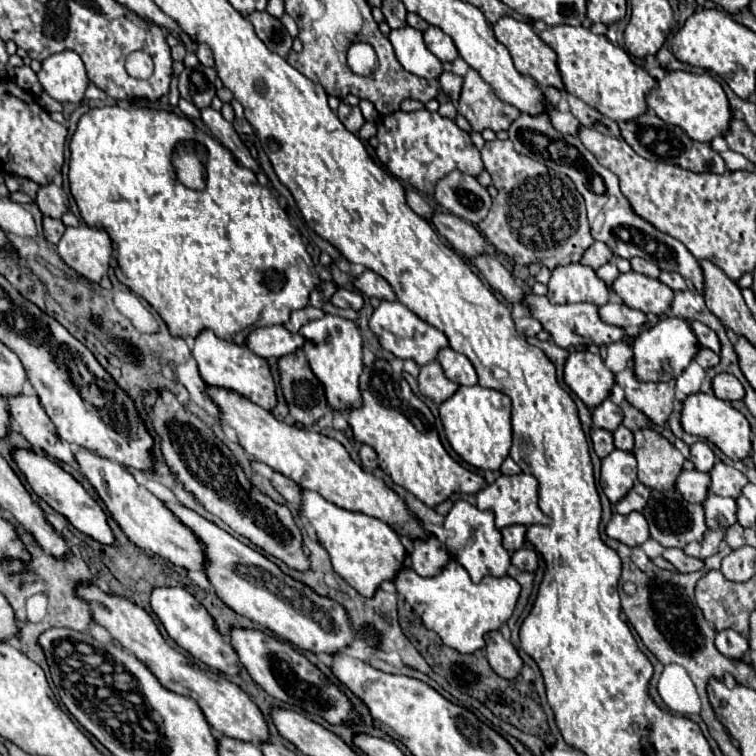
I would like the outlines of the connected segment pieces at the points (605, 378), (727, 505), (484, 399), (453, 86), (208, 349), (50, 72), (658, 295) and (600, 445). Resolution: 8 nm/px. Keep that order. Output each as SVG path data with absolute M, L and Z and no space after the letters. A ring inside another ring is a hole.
M571 351L565 361L567 387L589 407L597 407L605 397L609 397L615 383L615 375L603 365L599 355L589 351Z
M709 493L703 501L705 507L705 523L707 527L715 529L717 525L731 527L737 523L737 505L731 497L721 497L715 493Z
M481 385L459 387L453 397L439 405L439 417L453 451L477 469L499 471L511 449L511 399Z
M443 71L439 75L439 83L441 83L441 89L445 95L449 95L449 99L453 103L457 103L457 97L461 93L461 85L463 85L463 77L461 75L455 75L451 71Z
M203 329L195 337L193 357L199 365L199 373L205 383L209 383L213 387L223 387L223 389L235 391L235 393L243 395L245 399L253 401L255 405L261 405L267 411L273 411L273 407L277 405L275 381L271 377L267 361L257 357L255 353L249 353L249 349L245 349L245 345L235 345L233 341L219 339L213 331Z
M69 49L49 55L37 73L41 87L59 103L81 103L87 89L87 73L81 57Z
M635 271L621 273L613 281L611 289L621 297L627 307L653 315L663 315L673 299L673 291L659 279L651 279Z
M593 427L593 429L591 429L591 441L593 441L595 453L597 453L601 459L607 457L607 455L615 449L615 445L613 445L613 435L611 435L609 431L605 431L605 429Z

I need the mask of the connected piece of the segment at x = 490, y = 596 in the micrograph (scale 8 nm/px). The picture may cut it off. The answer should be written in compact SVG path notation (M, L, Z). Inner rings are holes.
M449 559L447 565L433 577L421 577L411 567L403 567L395 577L395 587L421 617L423 625L435 631L445 645L457 649L459 653L483 649L483 633L499 629L511 617L519 599L519 583L513 577L485 575L479 583L473 583L455 559Z

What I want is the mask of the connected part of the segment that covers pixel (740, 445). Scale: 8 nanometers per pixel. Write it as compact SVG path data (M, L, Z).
M705 393L689 395L681 407L681 425L687 433L717 445L733 461L741 461L751 453L751 427L747 417L739 413L729 401L721 401L715 395Z

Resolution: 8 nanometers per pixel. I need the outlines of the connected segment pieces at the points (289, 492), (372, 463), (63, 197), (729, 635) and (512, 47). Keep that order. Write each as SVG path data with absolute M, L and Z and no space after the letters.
M273 473L271 483L273 483L273 487L275 487L289 503L299 503L299 491L301 491L301 487L299 487L295 481L287 479L287 477L281 475L281 473Z
M363 445L361 451L359 451L359 455L361 455L361 463L363 463L363 467L367 471L373 471L377 467L377 453L369 445Z
M55 183L41 185L37 195L35 195L35 203L37 203L37 207L41 209L43 215L57 217L57 219L69 209L67 193L59 185L55 185Z
M723 629L715 633L715 647L725 655L725 657L737 657L741 659L743 653L749 649L747 639L743 639L737 631L733 629Z
M505 15L493 23L493 33L495 39L509 49L513 63L521 69L521 73L533 77L541 87L557 85L557 89L563 91L557 55L539 39L531 25Z

